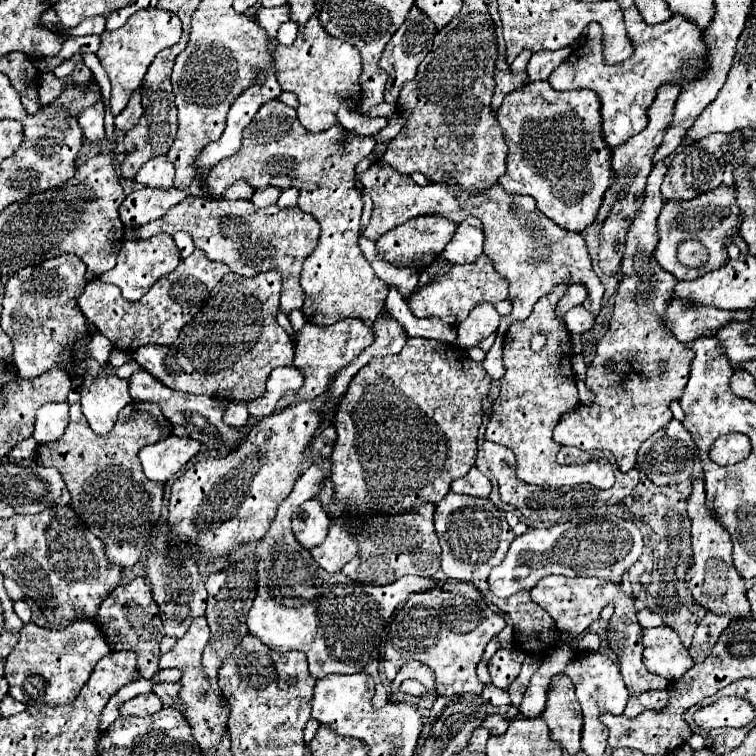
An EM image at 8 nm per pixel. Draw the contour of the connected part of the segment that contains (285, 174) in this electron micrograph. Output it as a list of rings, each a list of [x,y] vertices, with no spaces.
[[[272,100],[260,108],[256,120],[252,120],[252,128],[244,132],[240,152],[220,160],[220,164],[208,172],[208,188],[216,192],[216,198],[240,178],[254,190],[260,186],[300,188],[300,210],[312,214],[322,228],[318,244],[304,260],[300,274],[300,284],[306,292],[302,312],[310,324],[328,326],[348,316],[374,322],[384,309],[388,284],[374,274],[358,248],[364,204],[354,188],[354,166],[372,152],[374,144],[376,140],[372,136],[350,132],[344,126],[332,126],[322,134],[310,134],[298,122],[294,108],[280,100]]]

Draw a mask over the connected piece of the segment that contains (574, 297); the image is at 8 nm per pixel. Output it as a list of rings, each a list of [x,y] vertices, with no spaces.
[[[570,284],[568,292],[562,296],[562,300],[560,300],[558,306],[556,306],[558,316],[564,316],[570,308],[582,304],[586,298],[588,298],[588,290],[586,290],[584,284]]]

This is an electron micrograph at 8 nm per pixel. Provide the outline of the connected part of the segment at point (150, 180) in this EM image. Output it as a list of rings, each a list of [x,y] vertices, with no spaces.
[[[156,156],[148,160],[136,174],[136,182],[152,188],[170,188],[174,180],[174,164],[168,156]]]

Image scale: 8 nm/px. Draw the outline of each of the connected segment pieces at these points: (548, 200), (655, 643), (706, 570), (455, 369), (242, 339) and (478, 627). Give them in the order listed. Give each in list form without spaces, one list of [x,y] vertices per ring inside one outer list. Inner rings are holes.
[[[548,80],[532,82],[508,94],[502,106],[496,110],[496,118],[504,130],[508,144],[506,174],[498,178],[498,184],[508,194],[526,194],[536,200],[538,210],[556,222],[560,228],[570,232],[584,232],[594,220],[600,208],[600,200],[614,174],[612,170],[612,148],[604,140],[600,98],[592,90],[556,92]]]
[[[668,626],[644,630],[644,660],[648,660],[652,674],[660,674],[670,682],[678,680],[694,664],[678,634]]]
[[[696,478],[692,482],[692,494],[686,500],[688,516],[692,520],[692,564],[688,570],[688,590],[694,596],[696,604],[716,612],[716,614],[732,614],[734,620],[752,616],[750,604],[746,598],[744,578],[736,570],[732,562],[732,540],[728,530],[720,524],[720,520],[706,508],[706,490],[704,478]]]
[[[408,338],[406,346],[402,348],[402,352],[394,354],[394,356],[380,356],[380,358],[372,358],[352,380],[352,384],[348,386],[342,402],[338,404],[338,426],[336,426],[336,444],[334,444],[334,452],[332,452],[332,460],[334,460],[334,468],[332,468],[332,486],[334,486],[334,502],[344,502],[346,506],[354,506],[354,514],[358,514],[360,520],[372,520],[380,514],[404,514],[404,512],[416,512],[420,508],[420,504],[436,504],[440,498],[444,498],[450,492],[450,482],[466,476],[466,472],[474,466],[476,462],[476,436],[480,424],[482,424],[482,398],[488,394],[490,390],[490,382],[492,378],[484,374],[482,364],[472,362],[466,354],[466,350],[460,350],[456,346],[444,346],[436,340],[426,340],[426,338]]]
[[[276,270],[264,272],[254,278],[242,278],[236,274],[226,274],[210,292],[206,306],[192,318],[178,334],[178,338],[170,346],[142,346],[132,352],[132,358],[146,368],[156,380],[166,384],[168,388],[190,392],[190,394],[204,394],[228,402],[250,402],[266,392],[266,380],[276,366],[288,366],[294,358],[294,342],[286,334],[282,326],[276,324],[276,312],[280,304],[280,274]]]
[[[474,582],[446,584],[446,588],[436,586],[426,592],[416,592],[406,600],[396,616],[394,630],[388,634],[384,646],[384,674],[392,682],[408,660],[420,660],[432,668],[436,676],[436,692],[440,696],[464,692],[482,694],[484,684],[476,676],[476,666],[490,638],[504,626],[504,618],[486,604]]]

